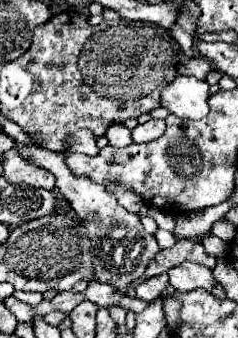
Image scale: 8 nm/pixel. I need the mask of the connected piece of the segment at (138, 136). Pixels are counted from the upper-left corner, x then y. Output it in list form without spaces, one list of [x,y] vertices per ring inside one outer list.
[[[149,119],[143,125],[137,125],[131,133],[133,133],[133,141],[135,143],[149,143],[157,137],[161,137],[165,131],[165,121],[163,119]]]

